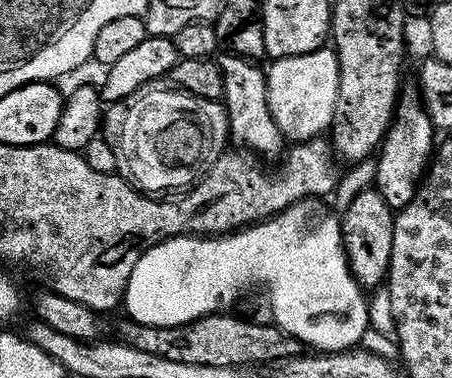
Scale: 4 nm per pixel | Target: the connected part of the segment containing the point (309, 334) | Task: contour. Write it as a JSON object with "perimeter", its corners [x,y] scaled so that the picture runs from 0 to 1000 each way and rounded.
{"perimeter":[[[706,524],[659,529],[597,582],[531,603],[498,624],[385,624],[381,635],[338,651],[312,672],[281,749],[281,775],[270,799],[270,812],[281,815],[279,833],[305,857],[381,868],[482,828],[491,804],[515,802],[544,762],[575,751],[591,770],[591,794],[608,833],[606,854],[633,886],[664,899],[681,923],[715,937],[783,923],[816,865],[812,794],[803,786],[805,765],[785,741],[768,698],[752,574],[715,540],[721,537]]]}

